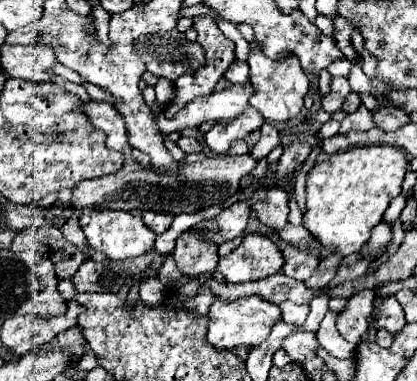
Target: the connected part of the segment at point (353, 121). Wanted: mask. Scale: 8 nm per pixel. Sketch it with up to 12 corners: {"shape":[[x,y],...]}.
{"shape":[[361,104],[357,112],[345,116],[339,132],[371,130],[375,122]]}

